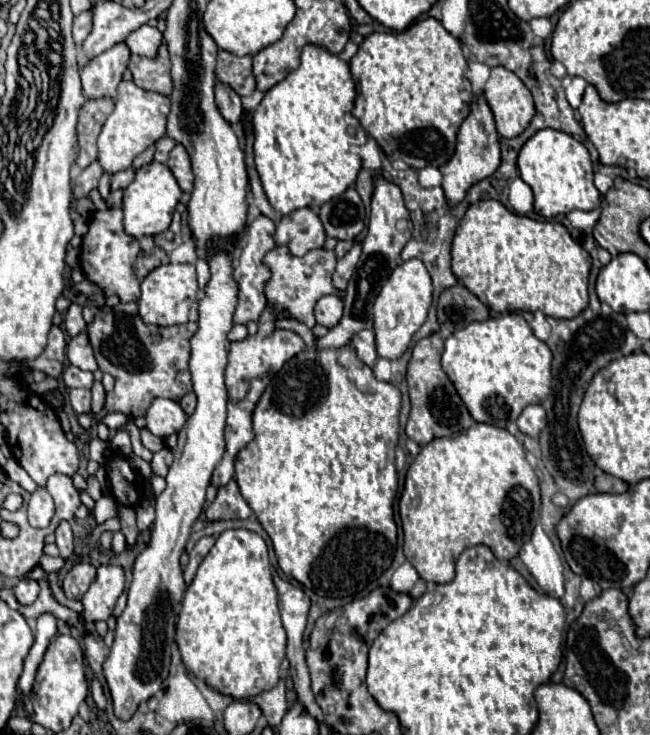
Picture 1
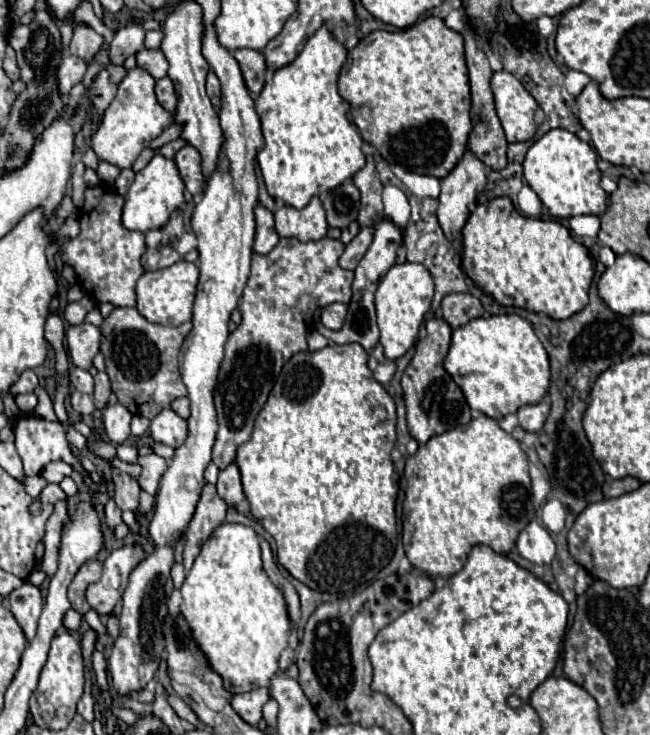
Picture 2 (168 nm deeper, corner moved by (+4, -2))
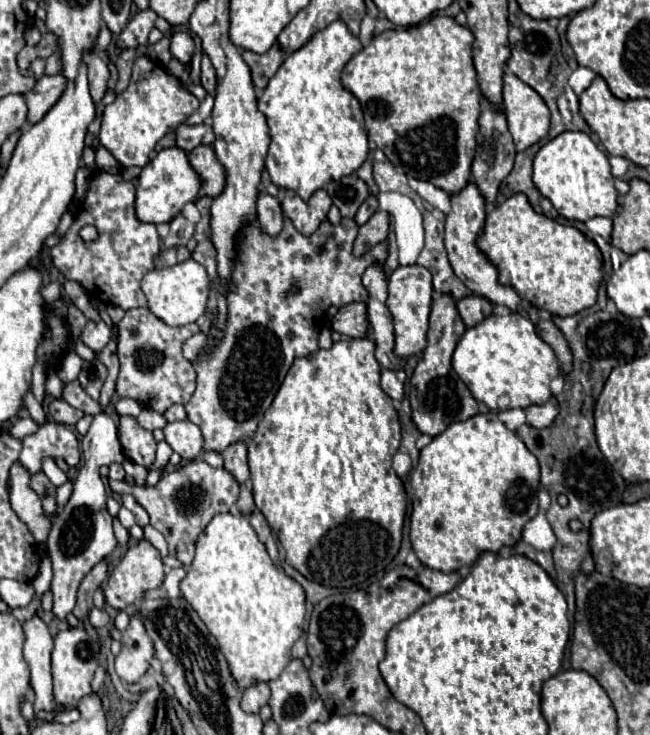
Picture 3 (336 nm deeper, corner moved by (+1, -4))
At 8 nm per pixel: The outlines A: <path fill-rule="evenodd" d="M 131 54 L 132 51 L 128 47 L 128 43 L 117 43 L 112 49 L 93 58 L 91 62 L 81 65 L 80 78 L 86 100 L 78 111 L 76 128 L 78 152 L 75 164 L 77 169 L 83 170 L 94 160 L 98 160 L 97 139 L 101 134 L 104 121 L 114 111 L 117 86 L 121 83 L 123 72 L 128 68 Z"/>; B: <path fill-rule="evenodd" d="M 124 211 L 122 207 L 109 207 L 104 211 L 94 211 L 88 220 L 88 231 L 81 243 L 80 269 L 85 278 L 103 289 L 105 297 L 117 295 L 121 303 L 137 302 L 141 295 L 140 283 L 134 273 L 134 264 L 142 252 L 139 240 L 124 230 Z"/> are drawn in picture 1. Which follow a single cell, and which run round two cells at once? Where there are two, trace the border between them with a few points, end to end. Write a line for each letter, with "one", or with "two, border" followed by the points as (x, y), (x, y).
A: two, border (86, 98), (96, 98), (101, 95), (108, 95), (113, 98)
B: one

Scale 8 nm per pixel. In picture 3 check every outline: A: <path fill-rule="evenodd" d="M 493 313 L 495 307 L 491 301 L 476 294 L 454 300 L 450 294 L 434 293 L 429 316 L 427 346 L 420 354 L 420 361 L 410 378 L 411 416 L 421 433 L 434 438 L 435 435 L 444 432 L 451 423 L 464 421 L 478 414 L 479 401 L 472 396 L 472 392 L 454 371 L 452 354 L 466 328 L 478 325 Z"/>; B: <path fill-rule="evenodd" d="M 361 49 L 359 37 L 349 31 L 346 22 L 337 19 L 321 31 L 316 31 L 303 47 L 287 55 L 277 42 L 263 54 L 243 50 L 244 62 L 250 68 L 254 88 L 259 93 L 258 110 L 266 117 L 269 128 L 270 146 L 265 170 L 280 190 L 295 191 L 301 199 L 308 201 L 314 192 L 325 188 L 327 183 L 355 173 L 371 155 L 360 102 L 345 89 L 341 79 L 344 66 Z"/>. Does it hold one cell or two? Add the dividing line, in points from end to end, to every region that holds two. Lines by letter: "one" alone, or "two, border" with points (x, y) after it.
A: two, border (457, 300), (456, 310), (461, 321), (467, 327)
B: two, border (286, 55), (281, 65), (259, 94)

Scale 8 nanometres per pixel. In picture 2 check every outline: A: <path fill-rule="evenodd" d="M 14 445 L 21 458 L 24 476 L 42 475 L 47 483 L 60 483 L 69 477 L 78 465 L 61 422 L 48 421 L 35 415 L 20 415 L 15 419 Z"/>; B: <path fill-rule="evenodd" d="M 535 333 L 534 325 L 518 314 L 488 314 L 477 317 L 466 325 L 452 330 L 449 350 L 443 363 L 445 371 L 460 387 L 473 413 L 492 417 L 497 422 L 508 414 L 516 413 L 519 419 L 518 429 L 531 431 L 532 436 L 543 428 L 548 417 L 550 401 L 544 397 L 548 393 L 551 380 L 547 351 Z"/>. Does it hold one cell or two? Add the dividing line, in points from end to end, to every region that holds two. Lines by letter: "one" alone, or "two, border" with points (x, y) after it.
A: two, border (74, 467), (64, 460), (52, 460), (43, 468), (41, 473)
B: two, border (544, 399), (539, 402), (523, 404), (516, 413)

